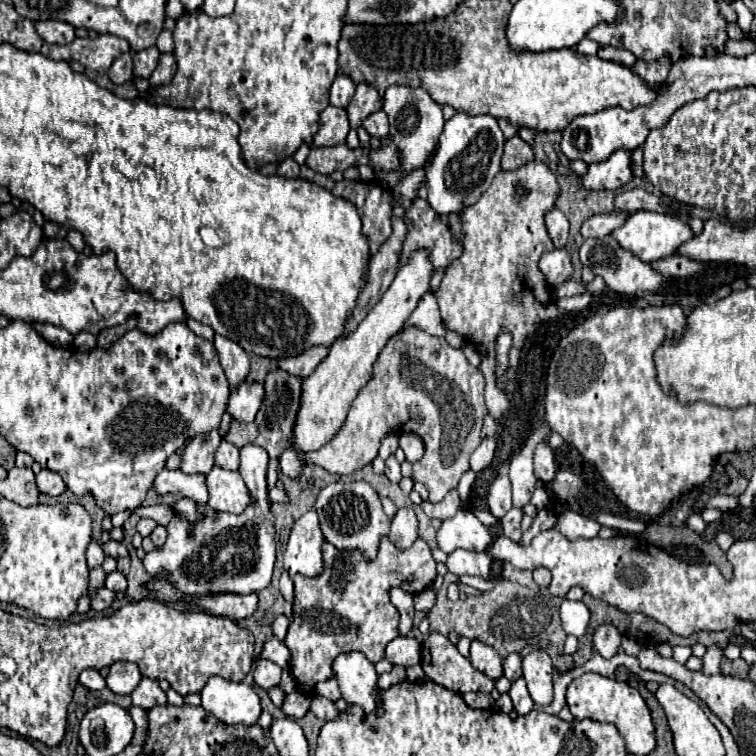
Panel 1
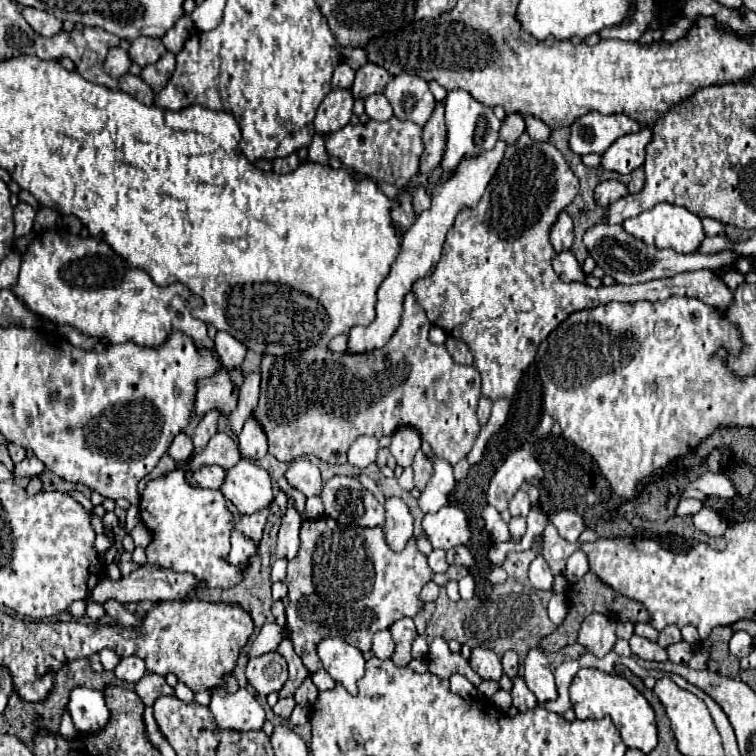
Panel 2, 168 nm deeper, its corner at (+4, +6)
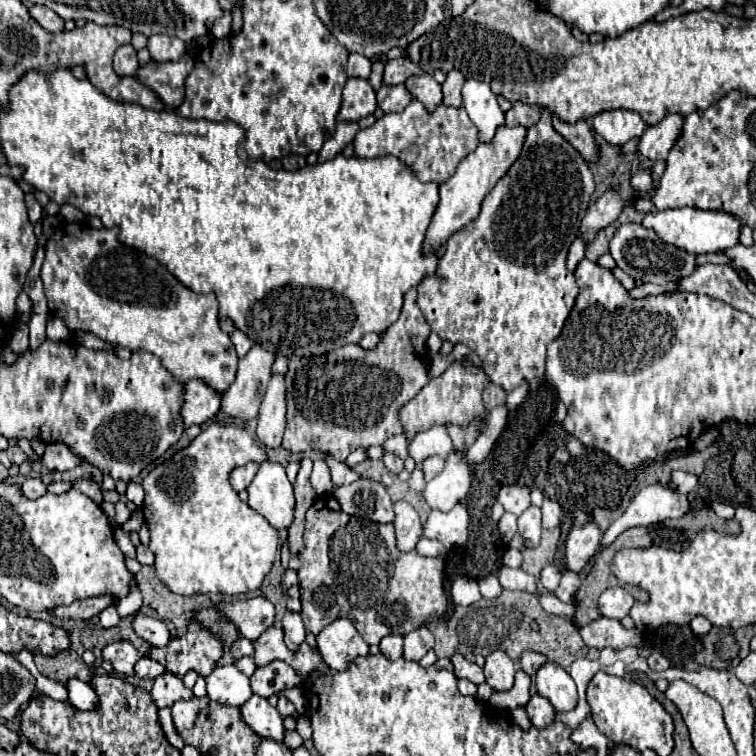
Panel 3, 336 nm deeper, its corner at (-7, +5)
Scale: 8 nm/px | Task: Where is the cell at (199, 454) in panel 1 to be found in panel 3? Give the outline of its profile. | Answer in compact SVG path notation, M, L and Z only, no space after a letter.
M253 345L251 351L239 359L237 379L221 399L221 409L227 415L245 421L257 417L261 399L271 379L273 361L275 355L259 345Z

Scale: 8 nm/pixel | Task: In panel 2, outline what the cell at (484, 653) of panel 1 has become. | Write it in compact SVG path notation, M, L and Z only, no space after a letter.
M478 646L472 650L470 656L470 666L484 678L484 680L500 680L502 676L502 664L500 664L500 656L484 646Z

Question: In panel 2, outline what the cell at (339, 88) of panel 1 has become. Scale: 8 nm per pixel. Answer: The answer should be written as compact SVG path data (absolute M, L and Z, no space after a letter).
M340 64L332 76L332 88L350 88L354 82L354 70L348 64Z

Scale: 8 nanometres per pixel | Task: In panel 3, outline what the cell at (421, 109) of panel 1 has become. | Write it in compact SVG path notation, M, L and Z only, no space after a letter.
M415 75L411 79L405 81L409 93L419 99L429 111L433 111L441 99L443 99L443 93L441 93L441 85L433 79L433 75Z

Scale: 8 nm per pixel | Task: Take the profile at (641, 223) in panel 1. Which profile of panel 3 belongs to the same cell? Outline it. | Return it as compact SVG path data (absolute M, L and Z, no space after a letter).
M681 207L681 209L665 209L655 215L645 215L643 227L653 229L665 243L697 255L697 253L717 253L735 247L739 243L743 221L735 219L735 215L725 211L701 211L693 207Z

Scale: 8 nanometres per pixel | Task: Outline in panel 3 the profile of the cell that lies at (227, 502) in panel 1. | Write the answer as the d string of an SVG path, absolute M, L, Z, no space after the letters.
M265 461L253 483L247 487L249 507L261 513L275 529L287 529L295 517L293 485L285 475L285 467L279 463Z

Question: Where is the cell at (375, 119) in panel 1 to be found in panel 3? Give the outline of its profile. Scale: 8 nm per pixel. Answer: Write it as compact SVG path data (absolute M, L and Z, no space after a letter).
M383 85L377 91L379 107L385 113L399 113L399 111L403 111L411 103L411 99L413 97L409 95L409 91L407 91L405 85Z

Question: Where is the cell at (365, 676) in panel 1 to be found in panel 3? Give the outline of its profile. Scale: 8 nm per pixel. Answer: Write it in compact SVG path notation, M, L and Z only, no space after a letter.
M339 617L329 623L317 635L317 647L325 663L337 671L347 669L347 665L355 661L355 657L369 653L369 645L363 641L359 631L347 617Z

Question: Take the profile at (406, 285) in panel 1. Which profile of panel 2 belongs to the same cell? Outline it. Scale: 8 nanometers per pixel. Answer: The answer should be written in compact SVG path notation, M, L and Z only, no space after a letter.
M502 140L496 142L496 146L490 152L484 152L476 158L464 158L458 166L458 170L446 180L446 182L438 182L432 194L432 208L422 212L414 226L404 234L402 240L402 248L398 258L394 260L390 274L384 278L384 282L378 288L378 300L376 300L376 318L372 324L368 326L354 326L348 332L348 350L350 354L366 354L368 350L376 350L382 348L394 334L396 326L400 326L400 314L402 314L402 304L404 304L404 294L412 292L412 286L418 278L426 278L428 274L432 274L432 270L436 268L436 262L440 260L442 254L442 246L444 246L444 238L448 234L448 230L454 224L456 214L466 208L466 206L476 206L488 186L488 182L492 180L502 156L504 156L506 144Z

